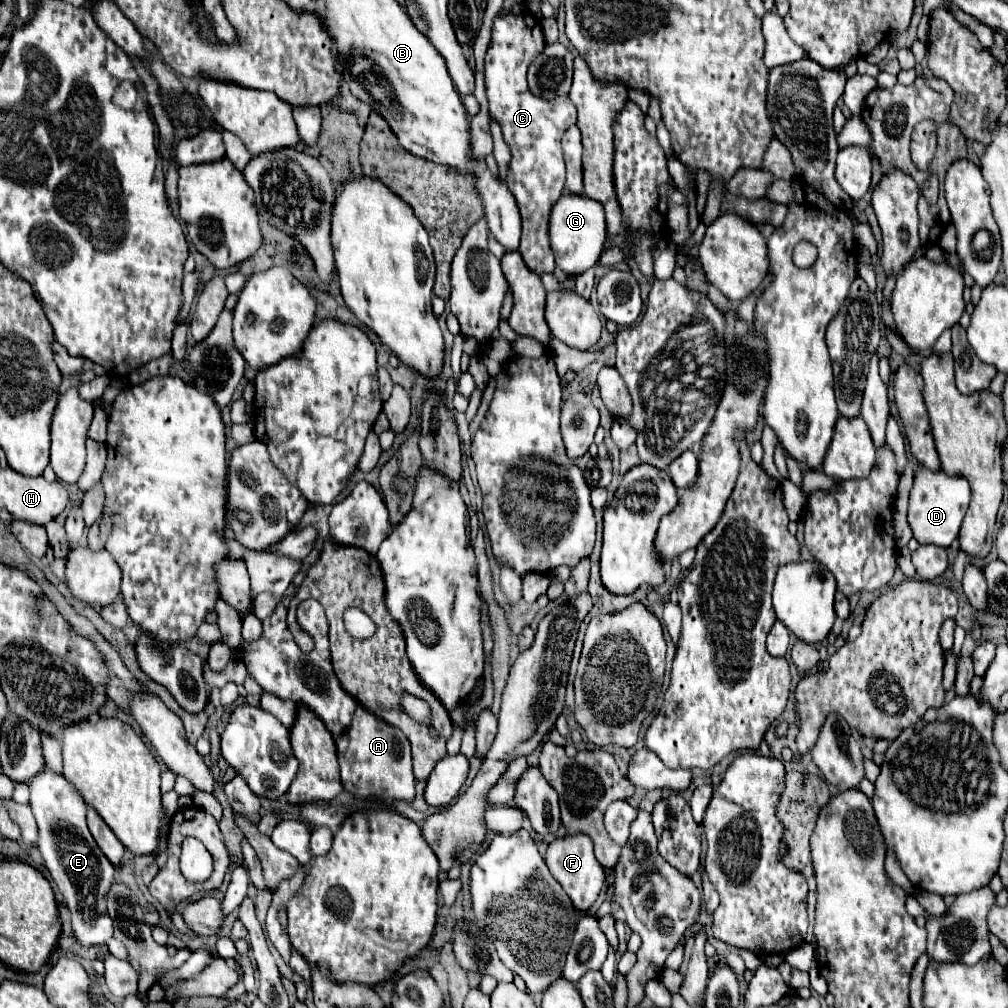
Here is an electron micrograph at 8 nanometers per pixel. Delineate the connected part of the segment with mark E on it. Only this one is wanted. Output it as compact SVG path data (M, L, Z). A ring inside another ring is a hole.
M45 766L33 782L27 782L27 786L31 790L29 804L39 828L37 848L43 856L45 868L65 898L65 906L71 910L75 940L77 944L101 946L113 938L113 924L103 896L115 880L115 866L105 858L105 854L101 854L101 848L87 828L87 802L81 800L77 790L73 790L73 784L65 778L65 774L59 774L49 766Z

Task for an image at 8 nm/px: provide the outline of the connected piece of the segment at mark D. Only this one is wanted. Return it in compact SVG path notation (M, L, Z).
M919 466L915 472L915 482L909 494L909 526L919 544L935 544L947 548L959 534L963 516L969 506L969 482L965 476L949 476L943 470L925 470Z

